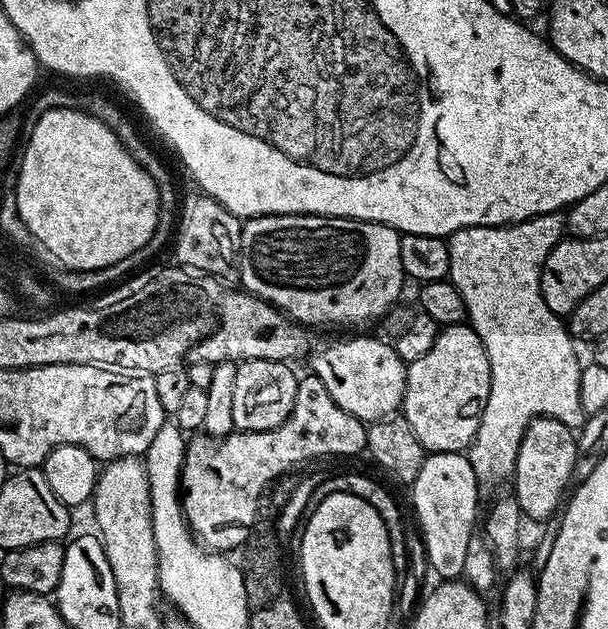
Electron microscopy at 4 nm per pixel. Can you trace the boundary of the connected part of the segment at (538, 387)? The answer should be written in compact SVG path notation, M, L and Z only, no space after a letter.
M562 213L542 214L512 226L470 226L450 235L449 256L451 272L449 280L463 297L469 325L481 336L485 352L489 356L491 387L489 400L479 417L479 427L465 453L475 473L475 479L484 487L510 483L515 477L515 464L519 444L525 428L535 418L556 418L566 426L582 427L585 415L581 408L581 361L575 351L577 345L570 329L560 315L554 314L541 296L541 272L543 262L551 249L565 234L565 218Z

